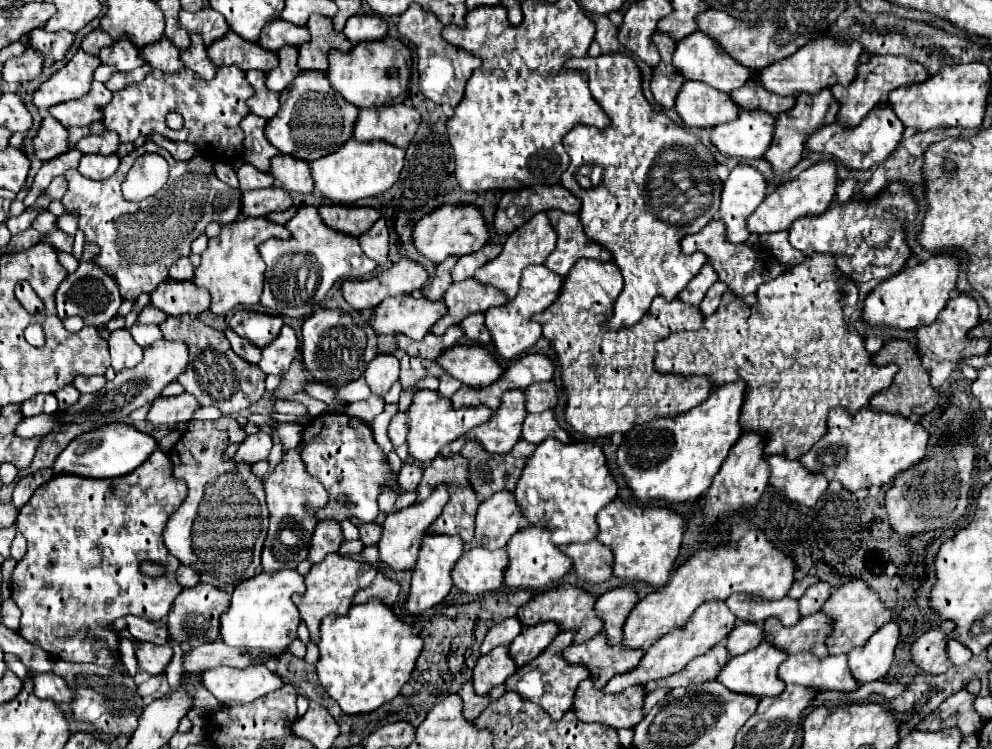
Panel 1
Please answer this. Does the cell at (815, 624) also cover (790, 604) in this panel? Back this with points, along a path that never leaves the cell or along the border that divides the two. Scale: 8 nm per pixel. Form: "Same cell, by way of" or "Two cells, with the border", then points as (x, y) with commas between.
Two cells, with the border (762, 623), (767, 618), (776, 618), (782, 625), (789, 627), (793, 624), (796, 624), (801, 618)

